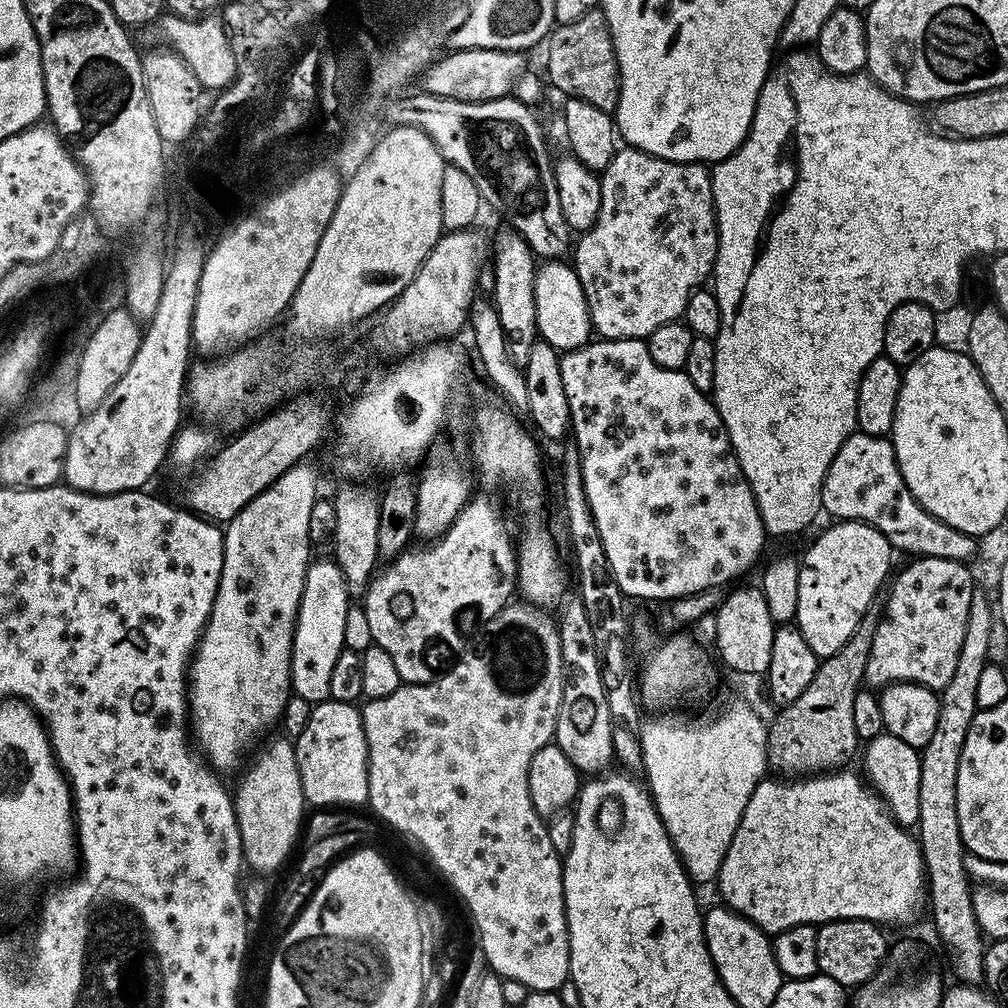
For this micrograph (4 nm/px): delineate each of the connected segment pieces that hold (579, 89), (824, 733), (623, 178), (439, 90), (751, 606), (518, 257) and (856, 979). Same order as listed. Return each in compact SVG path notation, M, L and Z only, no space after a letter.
M592 7L569 24L556 24L546 37L548 74L546 80L565 97L611 109L620 97L620 68L616 65L608 23L599 7Z
M883 587L871 599L870 606L858 622L849 642L842 646L834 655L825 657L819 670L806 690L794 702L783 705L773 720L769 721L767 734L768 765L771 769L779 768L779 773L786 776L804 776L807 774L820 774L825 771L835 771L845 767L859 751L860 739L857 734L857 726L854 725L854 698L864 682L866 662L869 661L870 649L874 644L874 636L884 616L886 602L889 601L889 587Z
M621 147L599 173L602 202L598 218L574 244L574 267L586 294L588 313L597 337L605 340L644 340L658 326L680 320L690 294L713 275L718 250L712 174L702 164L679 164Z
M461 48L441 55L429 64L423 73L423 91L444 99L456 99L468 103L502 99L513 91L513 84L526 68L524 56L519 52L499 52L485 48Z
M754 584L732 590L725 595L714 614L716 648L729 671L765 675L770 666L771 647L776 633L776 623L770 617L765 594Z
M512 230L505 231L498 235L496 240L494 238L492 244L490 256L490 268L492 264L492 296L490 295L490 300L496 309L498 321L502 324L502 330L505 331L509 354L511 354L512 360L516 365L523 366L530 358L530 346L538 338L536 331L536 303L534 302L534 282L536 281L538 260L533 255L529 245L519 234Z
M835 920L829 924L819 925L816 929L816 961L820 967L819 975L829 976L845 990L855 989L871 980L888 959L890 940L884 937L884 932L885 929L881 925L874 924L871 920Z

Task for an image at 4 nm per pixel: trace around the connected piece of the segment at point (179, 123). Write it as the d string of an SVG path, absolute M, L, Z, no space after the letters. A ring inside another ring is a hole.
M171 50L162 52L144 52L142 77L145 79L146 96L153 111L154 123L158 128L163 143L180 144L189 139L197 131L201 123L202 107L200 94L202 87L198 78L191 72L190 66Z

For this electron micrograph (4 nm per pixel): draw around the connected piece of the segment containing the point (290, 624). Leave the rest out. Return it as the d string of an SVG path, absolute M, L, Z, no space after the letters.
M301 462L296 467L286 470L273 482L268 489L258 498L254 498L233 520L227 521L223 529L224 534L224 561L222 562L222 578L218 582L218 594L214 598L214 606L210 610L208 624L204 631L200 633L200 643L196 645L195 653L192 657L190 671L186 681L186 695L188 697L188 707L190 709L190 732L194 737L194 744L202 753L203 759L217 773L225 774L231 768L236 768L240 764L240 759L244 756L244 747L252 744L263 732L268 732L273 727L277 727L280 715L284 712L284 707L292 692L292 639L296 629L296 615L300 609L300 599L302 590L306 582L308 565L312 552L312 507L316 504L316 472L308 465L308 462Z

